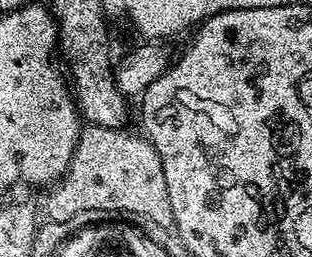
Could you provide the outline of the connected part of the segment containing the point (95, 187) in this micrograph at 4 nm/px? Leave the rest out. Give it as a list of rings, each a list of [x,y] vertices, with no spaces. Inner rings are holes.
[[[84,126],[67,171],[46,195],[45,215],[53,222],[69,221],[85,209],[107,209],[124,211],[130,217],[151,214],[151,219],[157,219],[158,223],[173,223],[169,189],[165,189],[165,169],[161,169],[157,149],[142,134],[134,135],[131,129],[122,127]]]

